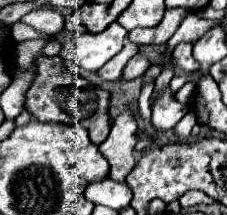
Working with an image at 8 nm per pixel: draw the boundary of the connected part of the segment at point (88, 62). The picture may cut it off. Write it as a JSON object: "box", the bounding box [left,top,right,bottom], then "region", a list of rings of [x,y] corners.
{"box":[59,21,128,71],"region":[[[117,21],[111,23],[102,33],[84,31],[82,35],[73,35],[70,41],[68,39],[59,56],[78,65],[84,71],[98,71],[122,49],[126,33],[128,31]]]}

